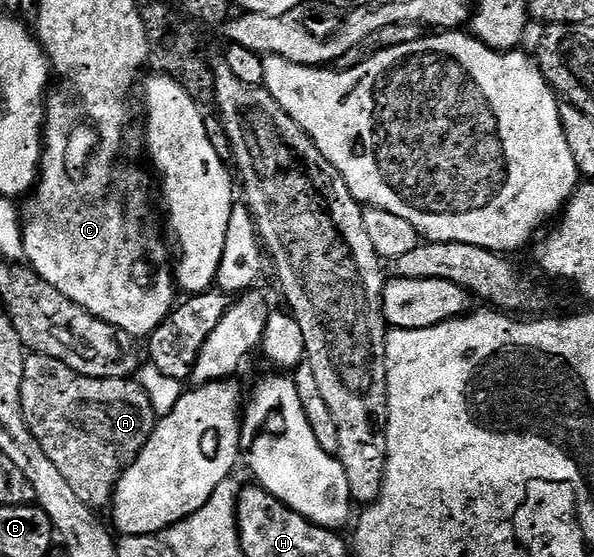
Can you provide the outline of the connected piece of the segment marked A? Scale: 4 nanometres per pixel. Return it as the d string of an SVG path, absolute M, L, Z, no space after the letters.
M33 354L26 358L20 402L24 406L24 422L28 422L28 430L32 430L36 442L44 446L44 454L52 458L56 470L64 474L64 479L72 490L76 490L80 502L95 510L102 510L105 504L107 507L113 501L114 488L122 471L148 442L156 423L152 402L137 379L88 378L54 358Z

